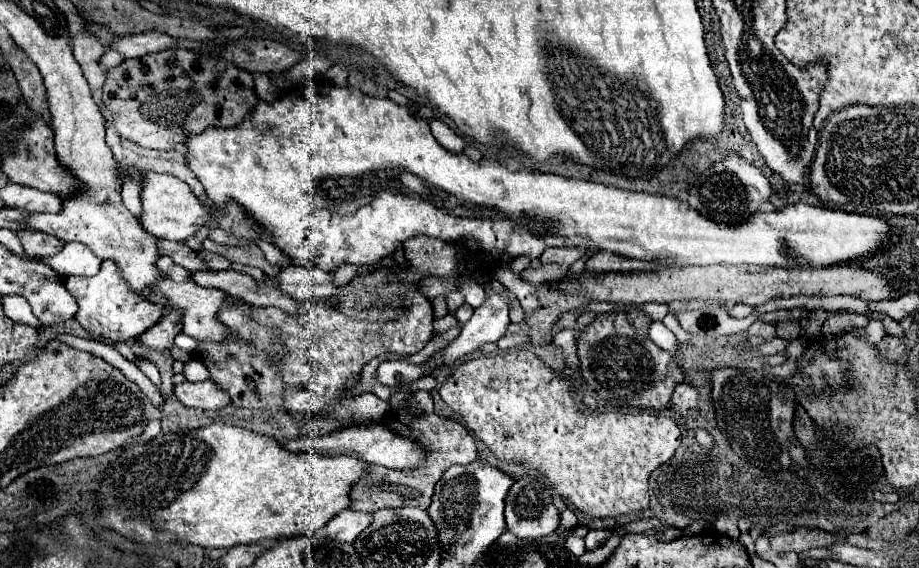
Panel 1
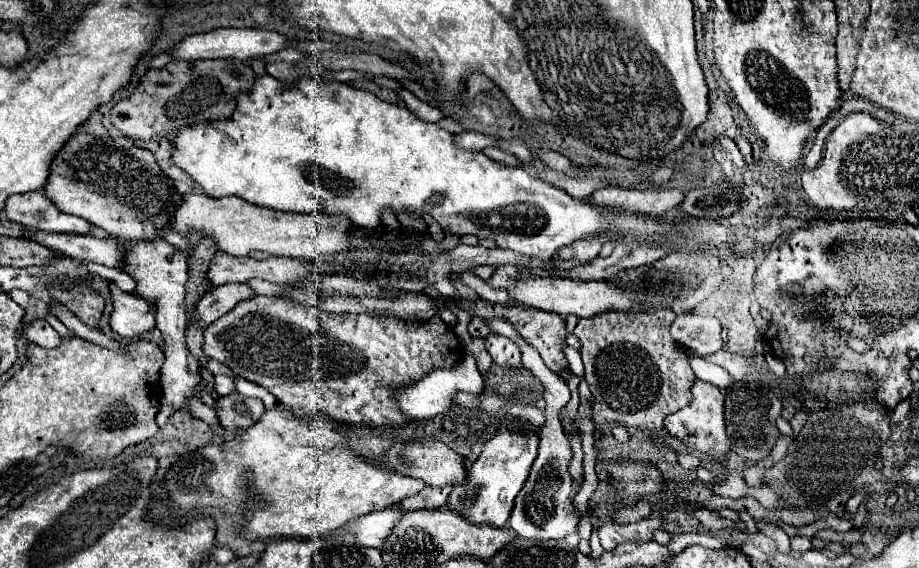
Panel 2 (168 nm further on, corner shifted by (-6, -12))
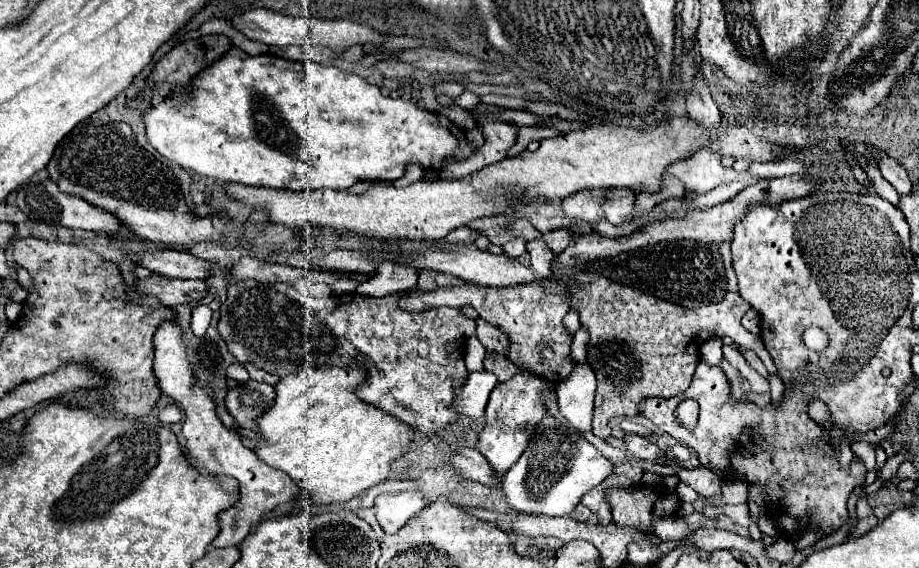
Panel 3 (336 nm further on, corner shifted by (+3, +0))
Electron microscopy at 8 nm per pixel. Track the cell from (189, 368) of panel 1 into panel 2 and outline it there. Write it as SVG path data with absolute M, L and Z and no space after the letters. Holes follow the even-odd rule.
M216 375L214 387L216 387L216 391L218 391L220 395L230 395L230 393L234 393L234 391L236 391L234 381L232 381L230 377L226 377L226 375Z

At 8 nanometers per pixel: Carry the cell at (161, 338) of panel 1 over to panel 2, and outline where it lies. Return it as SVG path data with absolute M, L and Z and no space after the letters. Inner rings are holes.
M226 283L226 285L220 285L220 287L214 287L210 289L198 303L198 315L200 319L196 321L200 327L208 327L210 323L214 323L218 317L222 317L226 311L232 311L240 301L246 301L254 295L252 287L248 283Z

